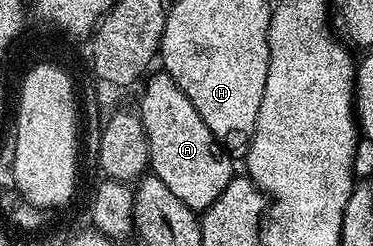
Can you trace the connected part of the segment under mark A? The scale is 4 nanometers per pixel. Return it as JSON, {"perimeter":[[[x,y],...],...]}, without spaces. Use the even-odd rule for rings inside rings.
{"perimeter":[[[164,72],[150,73],[144,79],[145,95],[141,98],[139,117],[149,149],[149,170],[171,193],[179,196],[187,208],[203,212],[219,198],[219,192],[235,177],[234,159],[215,140],[211,128],[203,124],[203,116],[195,112],[195,104],[183,96],[183,92]]]}

